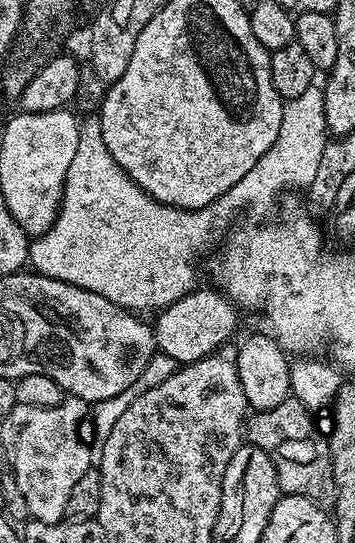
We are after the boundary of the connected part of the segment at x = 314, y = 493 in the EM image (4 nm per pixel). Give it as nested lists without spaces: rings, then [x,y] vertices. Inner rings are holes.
[[[290,396],[274,410],[256,411],[248,419],[247,438],[252,445],[263,448],[263,452],[271,456],[282,495],[303,496],[320,510],[329,512],[337,505],[333,457],[328,437],[317,431],[313,418],[311,411],[297,397]]]

